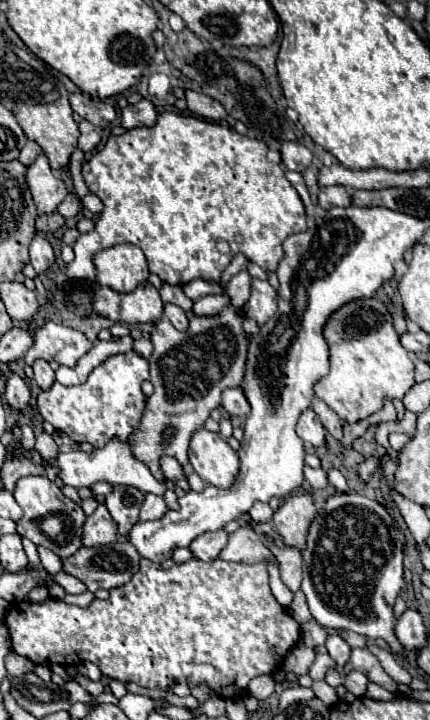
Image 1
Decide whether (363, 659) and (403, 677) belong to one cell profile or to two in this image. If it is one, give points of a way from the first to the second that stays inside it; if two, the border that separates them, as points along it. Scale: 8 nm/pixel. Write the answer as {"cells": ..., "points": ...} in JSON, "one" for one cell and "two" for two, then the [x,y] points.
{"cells":"two","points":[[366,648],[378,657],[384,671],[399,684]]}

